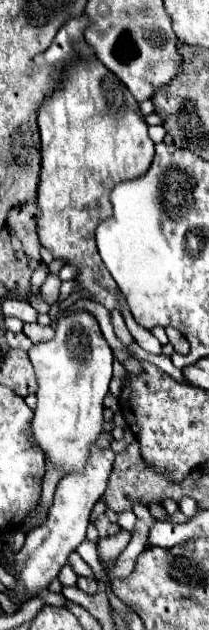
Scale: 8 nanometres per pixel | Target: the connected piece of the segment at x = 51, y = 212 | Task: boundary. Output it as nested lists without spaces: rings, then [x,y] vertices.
[[[76,18],[68,20],[58,34],[54,36],[52,44],[34,58],[36,66],[62,66],[62,80],[58,90],[48,96],[44,102],[40,114],[38,114],[38,126],[40,126],[40,154],[42,154],[42,168],[40,168],[40,182],[38,182],[38,208],[40,208],[40,220],[38,220],[38,236],[40,244],[50,250],[54,260],[64,260],[66,264],[72,264],[78,268],[76,282],[78,290],[84,292],[84,298],[102,304],[108,312],[122,310],[122,292],[118,290],[114,278],[102,264],[96,244],[94,244],[94,230],[100,222],[110,218],[112,206],[110,206],[110,192],[118,182],[134,180],[146,174],[150,168],[152,156],[154,156],[154,142],[148,136],[148,124],[138,108],[138,102],[134,96],[122,86],[122,82],[102,66],[96,58],[92,60],[76,60],[72,42],[80,40],[84,36],[84,30],[88,26],[88,18]]]

